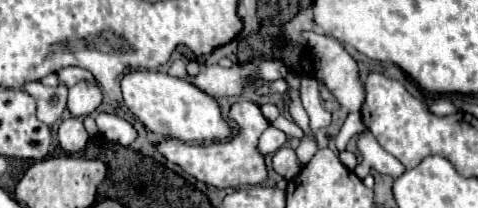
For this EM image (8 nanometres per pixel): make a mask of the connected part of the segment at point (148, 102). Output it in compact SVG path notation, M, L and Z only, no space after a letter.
M133 70L121 78L123 106L151 132L161 136L175 136L183 142L225 140L231 134L229 120L221 114L215 98L197 90L193 84L181 78L173 78L157 70Z

